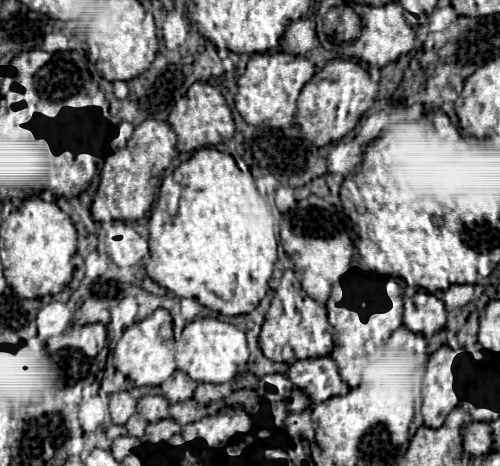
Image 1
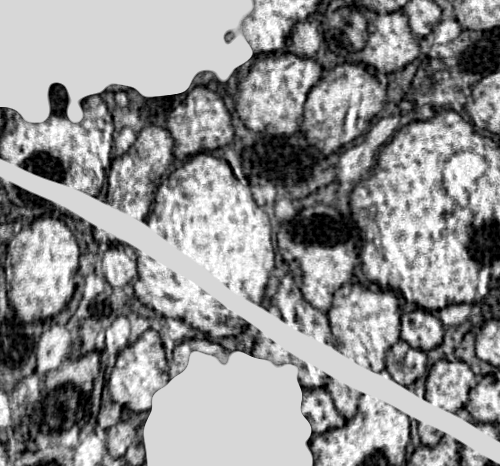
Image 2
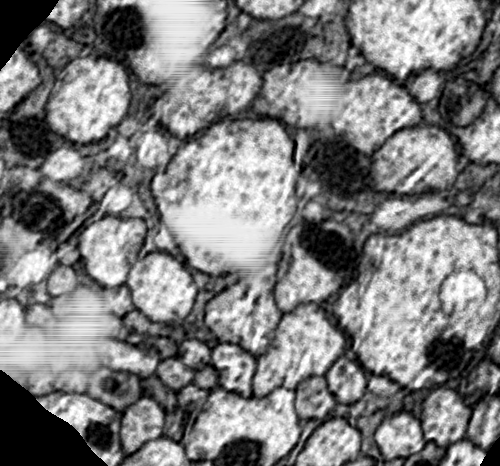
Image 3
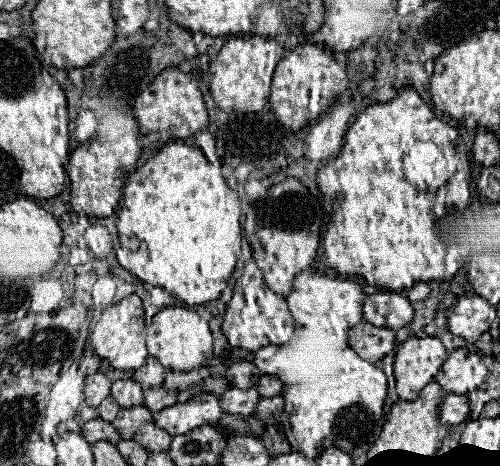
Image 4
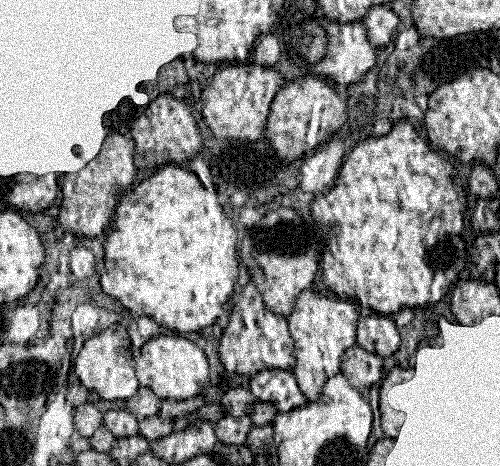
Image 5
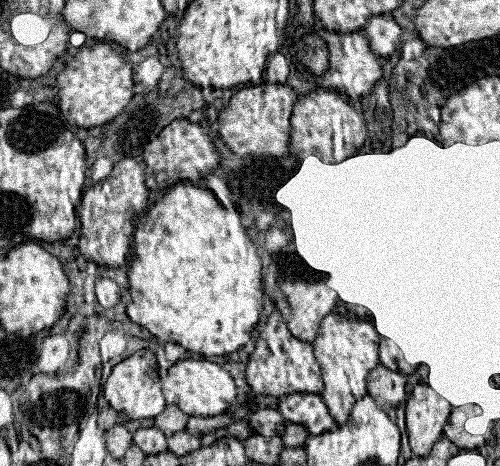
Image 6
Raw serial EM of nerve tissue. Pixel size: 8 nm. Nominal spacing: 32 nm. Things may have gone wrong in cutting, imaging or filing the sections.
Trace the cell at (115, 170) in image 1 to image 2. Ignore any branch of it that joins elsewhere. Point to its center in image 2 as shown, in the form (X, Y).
(132, 178)

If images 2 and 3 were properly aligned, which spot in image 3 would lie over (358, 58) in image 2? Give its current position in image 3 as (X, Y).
(456, 132)

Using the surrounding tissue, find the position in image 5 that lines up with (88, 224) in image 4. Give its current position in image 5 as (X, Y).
(73, 244)

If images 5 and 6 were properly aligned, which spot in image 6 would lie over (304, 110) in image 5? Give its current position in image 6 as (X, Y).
(325, 125)

